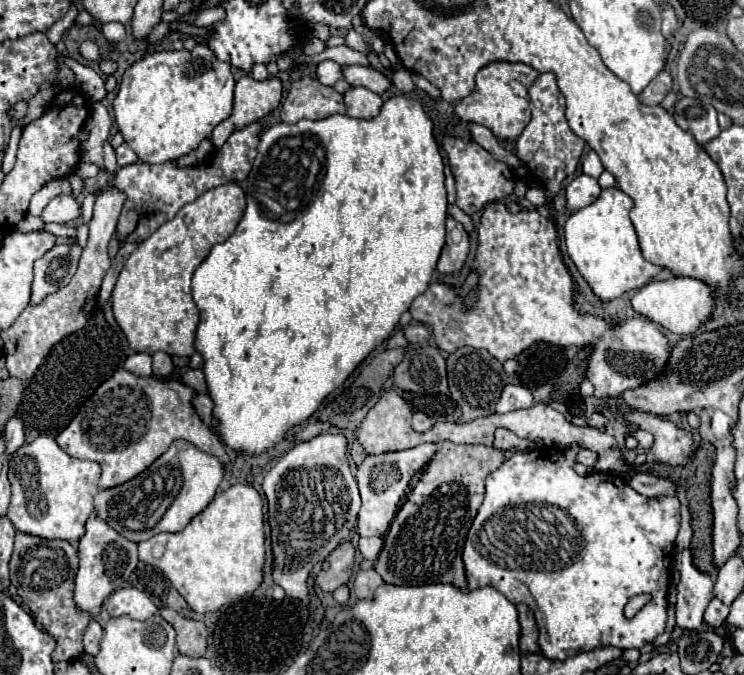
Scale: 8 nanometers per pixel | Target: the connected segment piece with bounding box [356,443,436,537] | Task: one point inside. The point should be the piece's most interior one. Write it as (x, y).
(383, 479)

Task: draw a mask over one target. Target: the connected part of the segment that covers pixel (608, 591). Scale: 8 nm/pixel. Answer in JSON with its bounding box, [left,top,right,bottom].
[462,447,680,659]

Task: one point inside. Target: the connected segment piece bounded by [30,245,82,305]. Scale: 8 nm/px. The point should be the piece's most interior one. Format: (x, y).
(56, 268)

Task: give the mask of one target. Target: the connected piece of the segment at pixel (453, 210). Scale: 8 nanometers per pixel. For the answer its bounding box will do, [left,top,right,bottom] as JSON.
[448,204,474,233]

